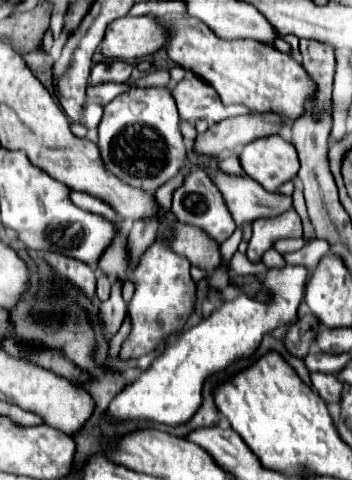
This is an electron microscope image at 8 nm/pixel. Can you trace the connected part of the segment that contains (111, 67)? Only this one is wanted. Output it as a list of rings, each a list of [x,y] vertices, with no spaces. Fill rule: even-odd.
[[[109,59],[103,63],[93,65],[91,69],[91,83],[103,83],[103,81],[115,81],[115,83],[125,83],[131,77],[133,65],[121,59]]]

